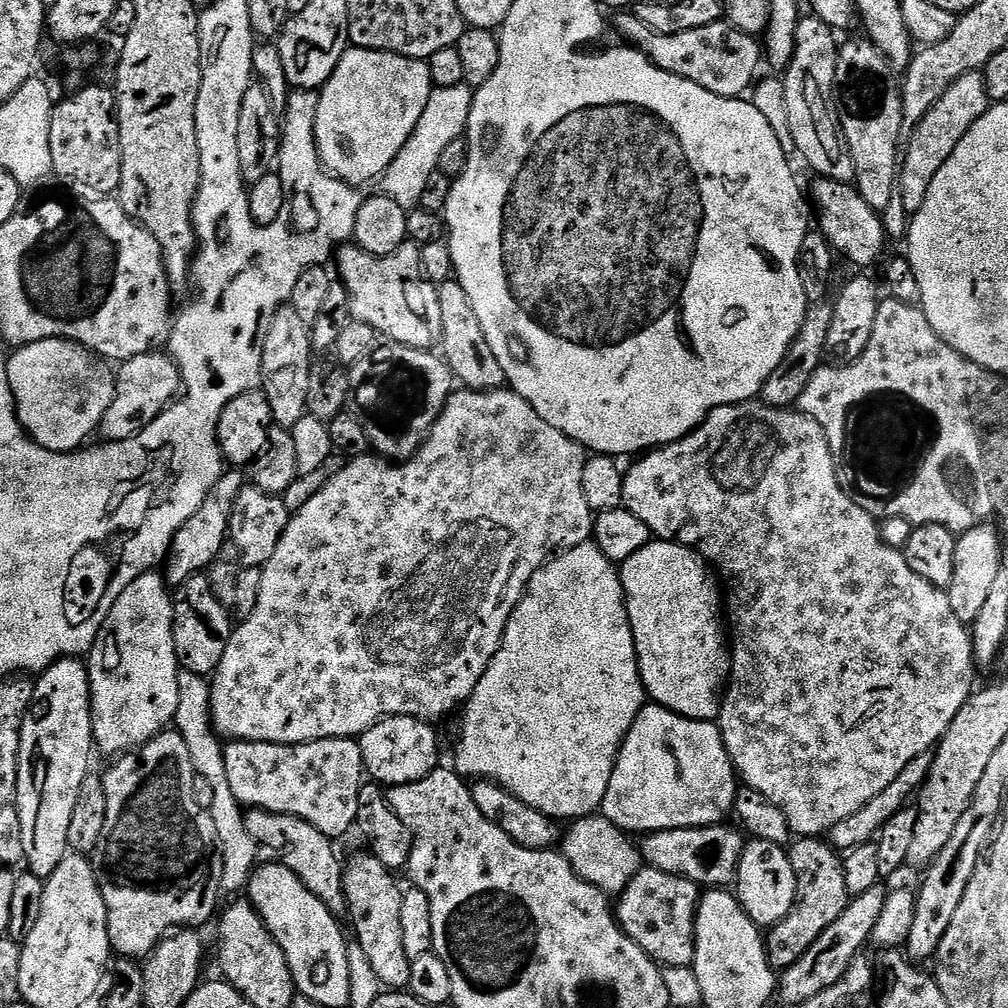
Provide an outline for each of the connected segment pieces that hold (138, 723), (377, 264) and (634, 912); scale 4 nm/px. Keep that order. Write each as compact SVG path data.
M159 571L139 576L114 602L114 610L86 657L92 691L92 738L95 747L111 758L149 744L178 713L182 669L174 650L173 603L173 593Z
M405 242L385 257L376 257L357 246L344 246L335 253L334 260L335 263L340 263L338 280L348 292L352 320L361 320L374 326L374 330L381 337L389 336L387 339L391 343L405 344L407 348L428 350L433 347L432 343L436 344L441 339L438 288L424 275L424 267L420 261L420 245Z
M644 866L615 901L616 920L623 932L657 965L692 968L696 962L696 907L700 905L701 895L701 885Z

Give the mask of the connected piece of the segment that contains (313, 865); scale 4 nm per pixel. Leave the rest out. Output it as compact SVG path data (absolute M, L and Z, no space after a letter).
M253 808L244 813L246 828L256 843L273 852L275 859L284 864L291 872L298 874L302 882L320 899L330 911L337 914L345 911L344 903L344 870L340 856L336 853L333 837L322 834L310 822L294 818L288 814L274 814L261 808Z

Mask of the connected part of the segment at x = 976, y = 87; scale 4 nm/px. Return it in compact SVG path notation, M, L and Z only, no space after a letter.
M967 72L949 86L938 102L934 102L926 118L922 118L922 122L918 122L916 129L907 137L908 149L903 149L902 163L898 168L898 191L902 194L902 206L906 206L910 214L922 210L922 202L926 202L926 190L934 174L942 170L946 158L954 154L958 142L962 142L970 126L982 118L989 106L983 75L980 72Z

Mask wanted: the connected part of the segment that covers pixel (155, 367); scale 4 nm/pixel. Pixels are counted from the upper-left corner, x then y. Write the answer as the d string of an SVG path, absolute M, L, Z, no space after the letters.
M163 351L147 352L123 361L116 372L116 393L110 410L102 418L98 432L105 441L129 440L138 436L150 422L161 414L181 395L182 377L171 356Z

